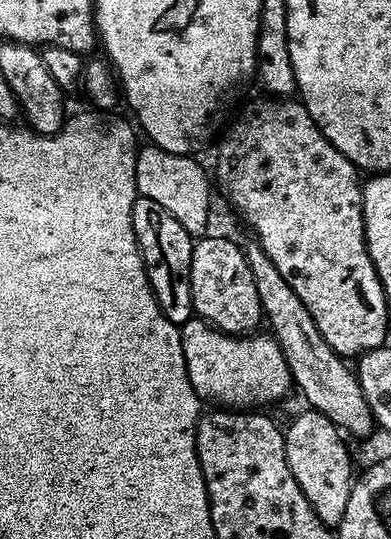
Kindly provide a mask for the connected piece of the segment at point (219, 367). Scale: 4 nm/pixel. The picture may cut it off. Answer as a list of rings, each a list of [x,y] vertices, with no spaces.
[[[205,322],[181,325],[180,331],[184,362],[199,397],[214,396],[218,406],[266,406],[262,404],[274,404],[278,396],[291,391],[290,373],[286,370],[286,359],[278,349],[277,340],[232,338],[231,333],[219,332]]]

